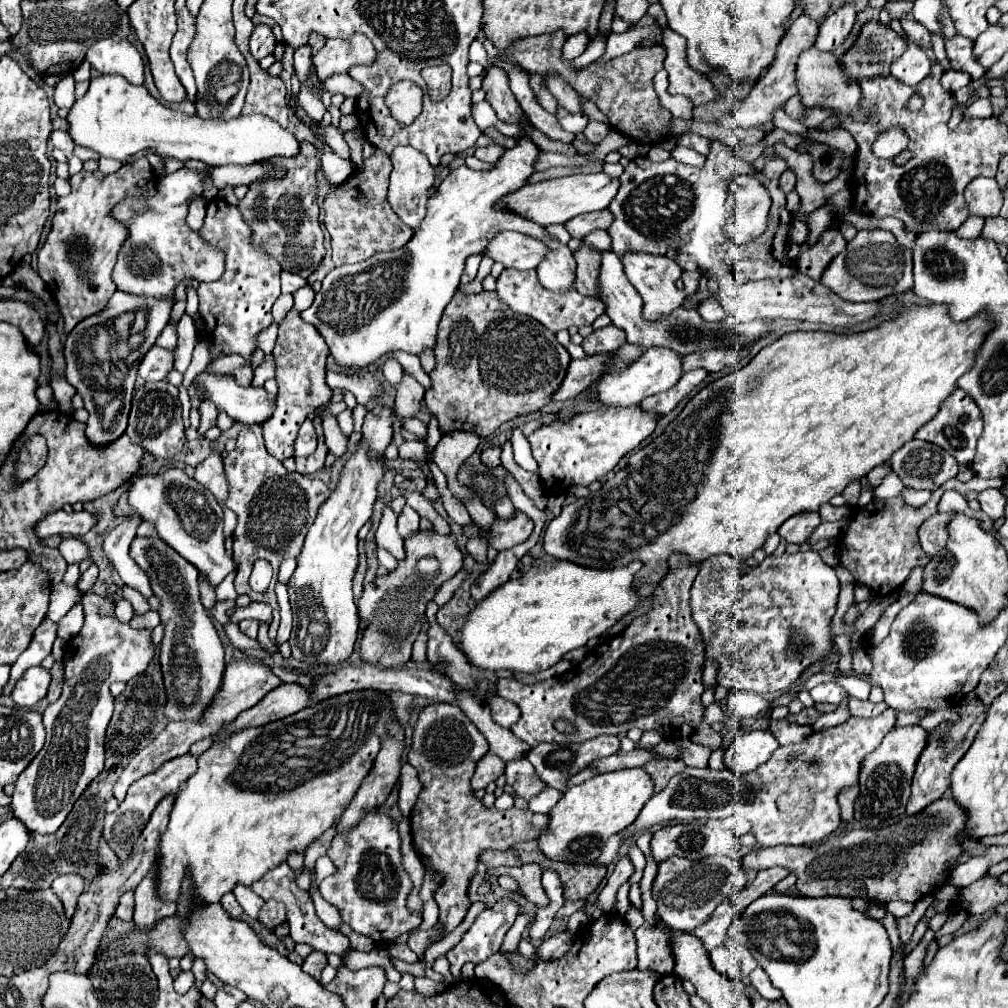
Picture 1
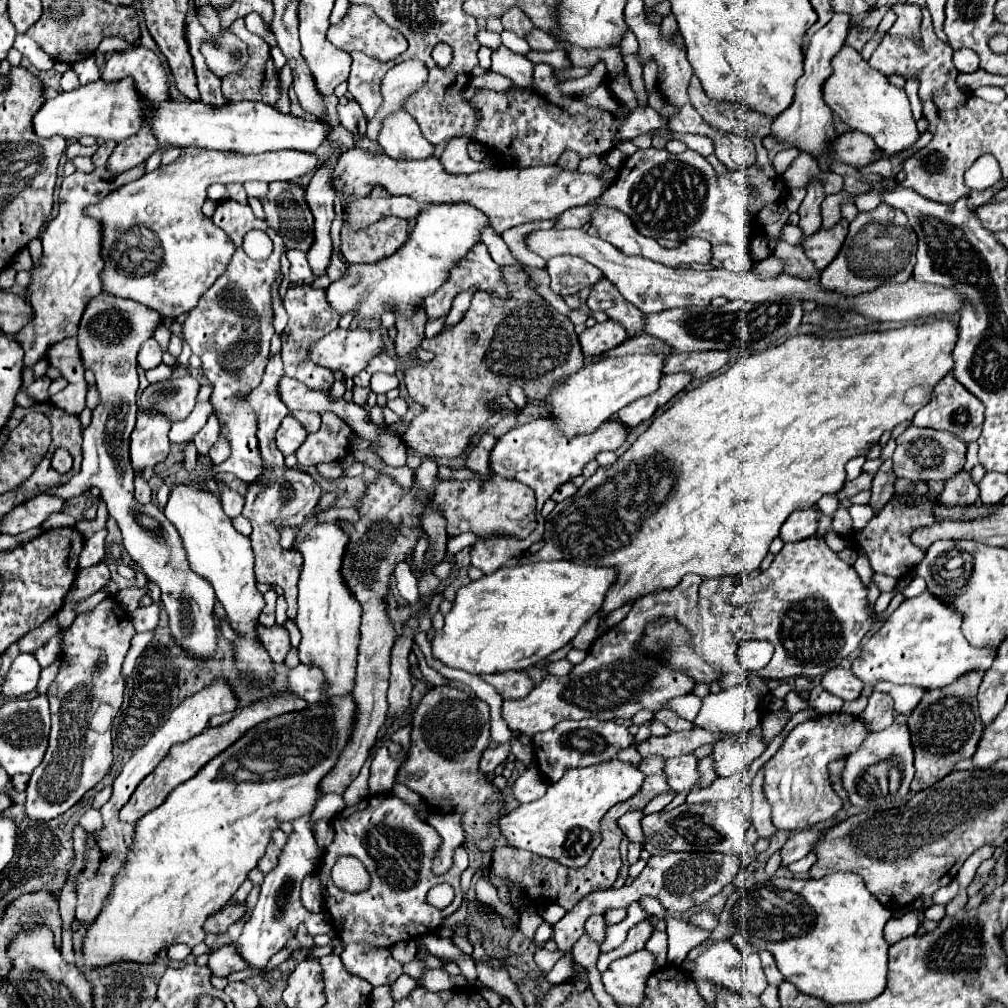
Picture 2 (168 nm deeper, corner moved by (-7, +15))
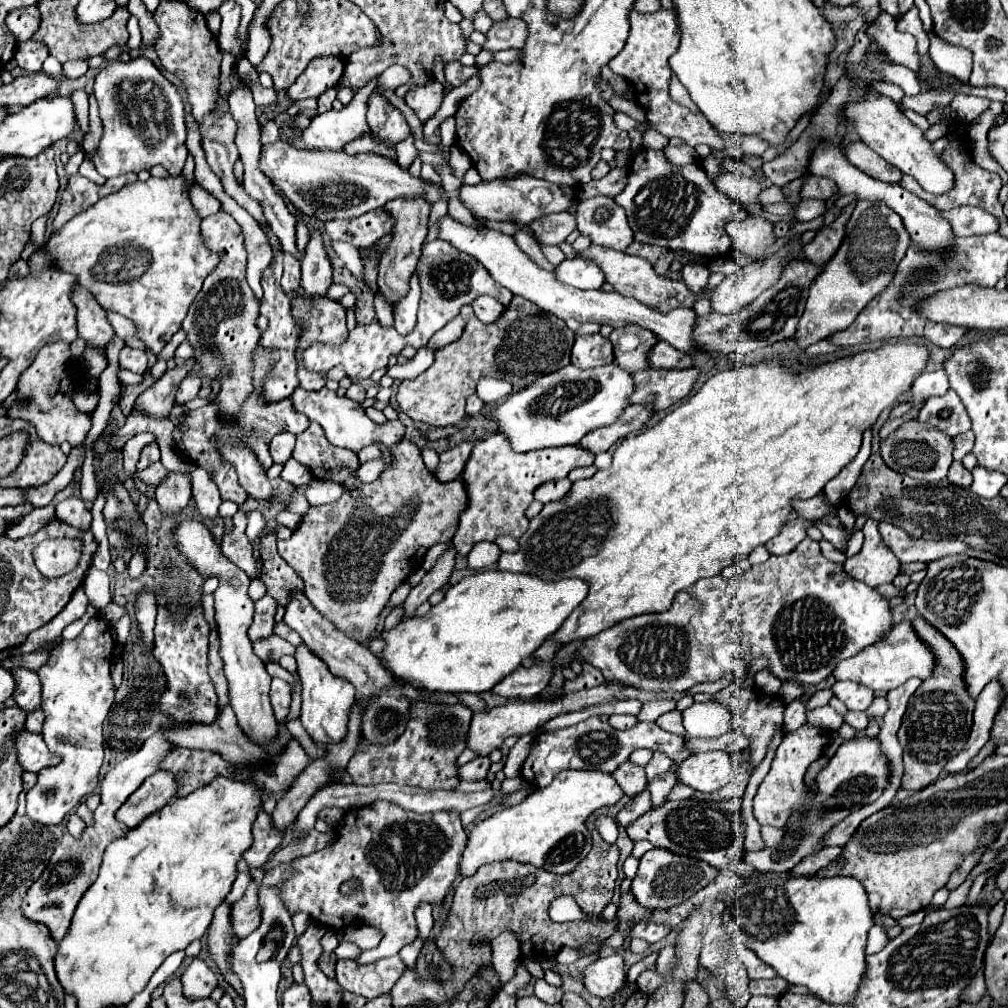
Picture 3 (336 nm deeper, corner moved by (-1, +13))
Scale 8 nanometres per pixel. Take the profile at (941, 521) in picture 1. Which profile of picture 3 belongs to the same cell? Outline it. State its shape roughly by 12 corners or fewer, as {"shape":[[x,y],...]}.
{"shape":[[953,461],[947,477],[959,487],[971,487],[971,471]]}

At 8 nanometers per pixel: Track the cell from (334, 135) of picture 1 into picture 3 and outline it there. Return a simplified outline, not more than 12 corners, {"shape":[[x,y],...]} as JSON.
{"shape":[[313,231],[301,261],[305,295],[325,297],[331,263]]}

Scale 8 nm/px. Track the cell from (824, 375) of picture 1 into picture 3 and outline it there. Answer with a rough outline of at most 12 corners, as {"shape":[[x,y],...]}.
{"shape":[[929,351],[713,375],[497,569],[663,613],[819,495]]}

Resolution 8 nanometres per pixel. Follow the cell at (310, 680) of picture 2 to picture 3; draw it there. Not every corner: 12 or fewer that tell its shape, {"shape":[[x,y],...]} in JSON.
{"shape":[[271,681],[271,697],[275,719],[283,721],[291,703],[289,683]]}

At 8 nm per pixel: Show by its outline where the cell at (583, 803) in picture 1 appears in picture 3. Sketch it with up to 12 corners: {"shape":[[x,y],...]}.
{"shape":[[559,771],[477,823],[461,877],[519,861],[571,873],[585,821],[623,797],[613,775]]}

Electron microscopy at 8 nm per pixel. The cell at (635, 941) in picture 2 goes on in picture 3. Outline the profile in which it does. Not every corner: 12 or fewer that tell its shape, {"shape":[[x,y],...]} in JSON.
{"shape":[[651,921],[633,927],[631,937],[657,943],[669,935],[671,927]]}

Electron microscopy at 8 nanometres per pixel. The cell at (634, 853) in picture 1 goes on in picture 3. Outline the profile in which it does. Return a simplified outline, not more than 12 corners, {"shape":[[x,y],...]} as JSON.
{"shape":[[675,769],[647,781],[653,807],[665,803],[677,783]]}

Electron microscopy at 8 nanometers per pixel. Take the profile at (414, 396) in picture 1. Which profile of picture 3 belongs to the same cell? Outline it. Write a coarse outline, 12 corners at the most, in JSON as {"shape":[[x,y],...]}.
{"shape":[[395,199],[395,225],[379,261],[379,291],[389,303],[409,293],[427,235],[431,203]]}

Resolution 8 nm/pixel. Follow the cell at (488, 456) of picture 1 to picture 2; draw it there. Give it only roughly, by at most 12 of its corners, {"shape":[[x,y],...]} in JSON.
{"shape":[[485,433],[469,451],[467,467],[477,473],[489,471],[489,453],[497,437]]}

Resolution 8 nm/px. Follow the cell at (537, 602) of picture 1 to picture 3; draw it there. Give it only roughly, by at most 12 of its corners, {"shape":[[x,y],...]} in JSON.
{"shape":[[481,571],[393,629],[381,665],[485,693],[585,599],[581,579]]}

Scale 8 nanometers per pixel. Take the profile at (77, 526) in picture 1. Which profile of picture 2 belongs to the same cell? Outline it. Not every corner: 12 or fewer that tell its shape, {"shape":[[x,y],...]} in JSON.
{"shape":[[57,495],[33,497],[5,515],[1,533],[41,527],[49,515],[65,511]]}

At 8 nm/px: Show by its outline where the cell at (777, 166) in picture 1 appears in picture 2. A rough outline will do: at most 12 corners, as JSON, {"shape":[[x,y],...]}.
{"shape":[[781,149],[773,167],[785,173],[791,161],[799,155],[799,149]]}

